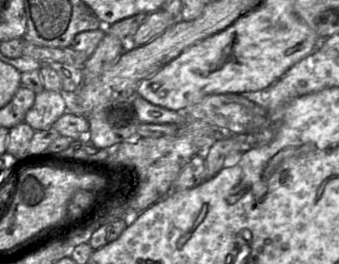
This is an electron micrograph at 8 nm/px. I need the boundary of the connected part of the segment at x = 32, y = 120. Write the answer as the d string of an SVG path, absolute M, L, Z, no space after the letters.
M43 90L36 93L31 109L26 113L24 122L34 131L51 128L66 112L66 101L60 92Z

